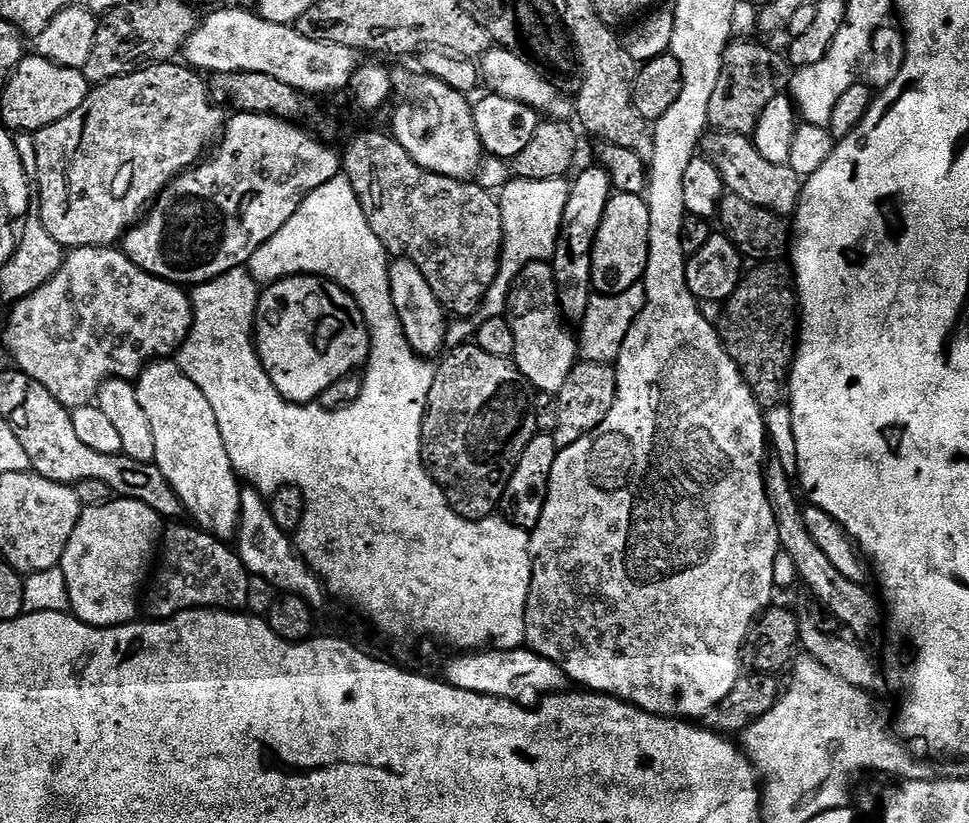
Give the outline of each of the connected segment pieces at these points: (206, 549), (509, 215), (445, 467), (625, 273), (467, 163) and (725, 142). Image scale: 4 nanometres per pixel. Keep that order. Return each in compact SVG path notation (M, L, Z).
M180 522L169 523L172 525L163 529L162 551L142 600L143 611L148 611L152 615L149 617L157 621L177 616L179 612L188 612L191 608L247 609L250 573L235 547L219 540L217 536L211 536L195 523L176 523Z
M512 178L509 181L504 193L499 193L498 196L504 227L504 249L500 252L500 269L481 303L481 317L505 315L514 285L525 266L531 260L551 261L555 254L555 244L558 242L559 228L562 226L563 211L572 188L571 183L564 178L550 178L542 182Z
M465 342L453 347L451 351L452 353L441 364L438 364L434 386L430 386L430 398L426 402L426 414L422 422L422 458L426 470L432 475L436 485L446 494L446 498L454 511L467 520L483 521L501 507L506 486L518 466L518 458L522 458L522 450L526 450L526 446L530 446L530 442L538 434L536 404L532 401L534 389L531 382L520 373L518 366L511 359L498 358L495 354L486 354L486 350L482 350L475 342Z
M616 192L606 206L604 221L596 232L592 250L592 286L597 293L614 296L644 279L648 265L650 210L643 195Z
M424 74L419 78L421 80L409 86L404 101L392 116L391 135L395 136L402 150L406 150L406 154L418 162L418 166L455 180L475 177L475 172L480 168L480 159L485 159L486 153L469 97L433 76Z
M709 130L704 133L699 151L707 160L714 162L714 168L718 170L718 174L722 174L722 182L731 195L738 196L762 210L770 210L781 218L791 217L800 205L800 195L804 189L802 177L794 174L794 170L787 163L766 162L766 158L758 154L751 136Z

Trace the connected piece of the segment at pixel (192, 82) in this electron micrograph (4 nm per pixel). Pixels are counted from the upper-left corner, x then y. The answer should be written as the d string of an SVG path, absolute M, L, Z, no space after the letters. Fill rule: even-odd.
M180 62L140 66L135 70L128 71L124 76L108 80L105 84L95 85L89 91L88 97L82 102L82 106L78 106L78 110L74 110L74 114L66 114L66 118L62 118L35 133L36 167L34 169L34 184L35 187L36 184L40 187L38 219L42 222L42 226L46 226L46 231L54 238L54 242L58 242L66 250L119 245L123 241L124 235L128 233L128 229L145 215L146 209L167 188L168 183L175 180L181 172L187 172L209 151L210 146L219 141L226 123L224 112L225 109L215 103L210 95L210 88L205 77L199 71L193 70Z

